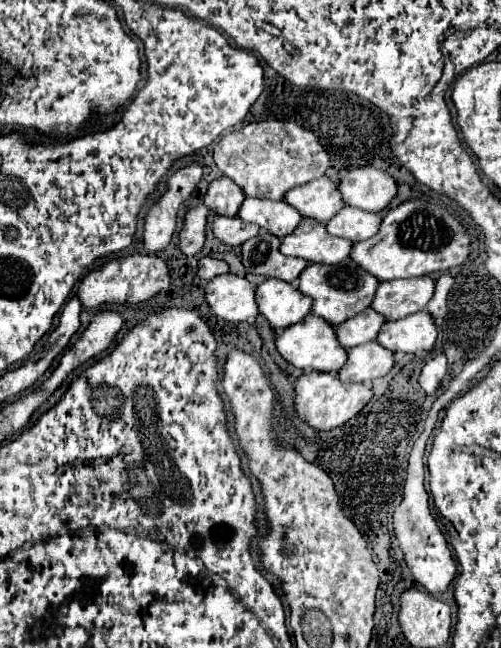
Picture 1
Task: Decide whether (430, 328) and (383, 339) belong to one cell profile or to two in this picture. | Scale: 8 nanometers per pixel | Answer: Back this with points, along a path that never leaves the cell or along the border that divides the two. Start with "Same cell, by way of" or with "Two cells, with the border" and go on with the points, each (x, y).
Same cell, by way of (392, 342)

